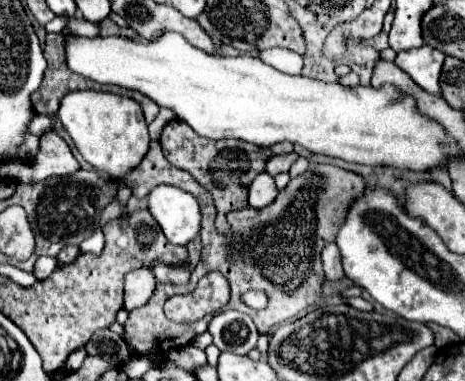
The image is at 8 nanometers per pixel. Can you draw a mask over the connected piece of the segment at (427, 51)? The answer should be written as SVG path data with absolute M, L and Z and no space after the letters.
M429 45L401 51L395 57L395 65L403 69L421 89L425 89L431 95L441 95L439 77L441 77L443 61L445 61L445 53Z

